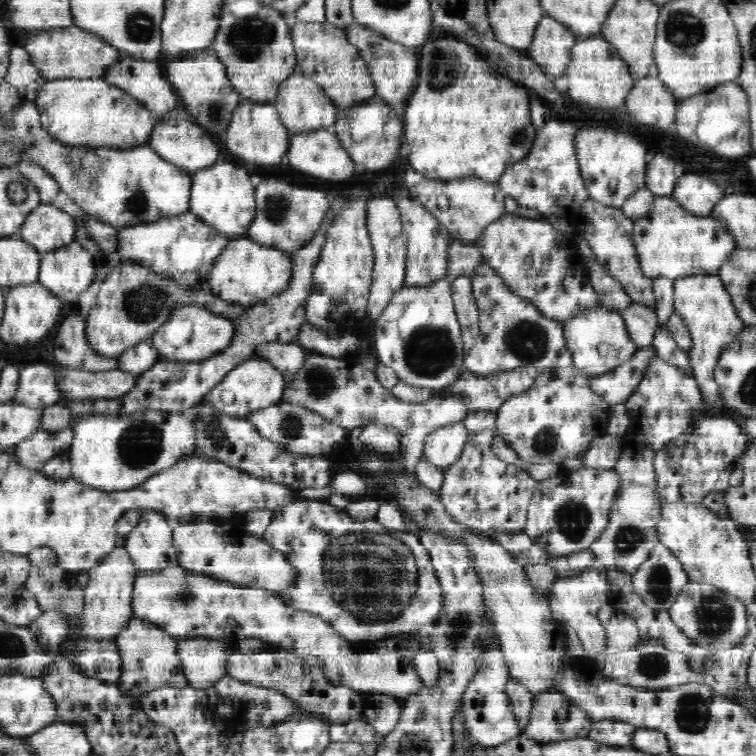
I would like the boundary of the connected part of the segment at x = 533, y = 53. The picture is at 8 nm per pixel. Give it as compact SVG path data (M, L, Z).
M544 14L534 33L533 42L526 50L530 59L542 66L547 75L556 78L565 74L577 40L576 33L568 25Z

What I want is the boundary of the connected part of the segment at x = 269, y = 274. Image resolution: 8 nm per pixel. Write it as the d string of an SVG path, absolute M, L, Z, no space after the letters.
M232 237L214 264L213 271L210 271L207 290L216 293L226 302L249 308L281 294L288 288L294 275L295 260L290 253L272 245L258 244L252 237Z

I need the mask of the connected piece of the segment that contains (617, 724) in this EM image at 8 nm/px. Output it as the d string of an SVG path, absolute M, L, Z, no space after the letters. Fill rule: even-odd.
M598 720L590 728L588 738L608 746L616 746L616 748L624 748L624 746L632 748L632 738L636 729L633 724L622 721Z

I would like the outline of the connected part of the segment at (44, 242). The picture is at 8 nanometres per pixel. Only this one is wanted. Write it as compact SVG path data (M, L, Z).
M40 204L26 217L17 236L28 241L42 255L76 240L76 220L64 209Z

